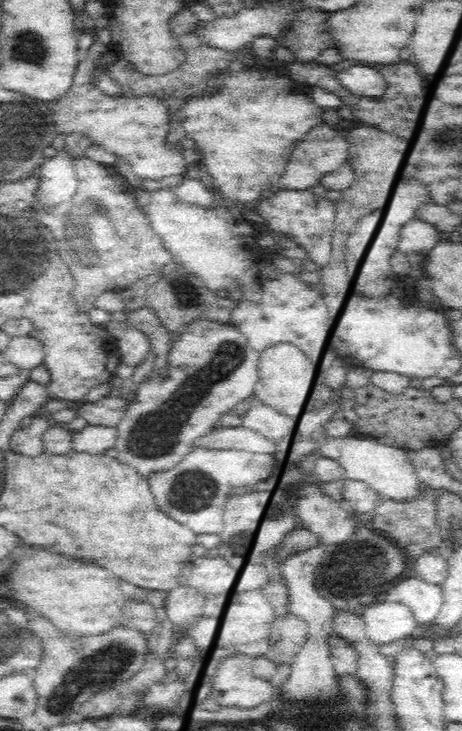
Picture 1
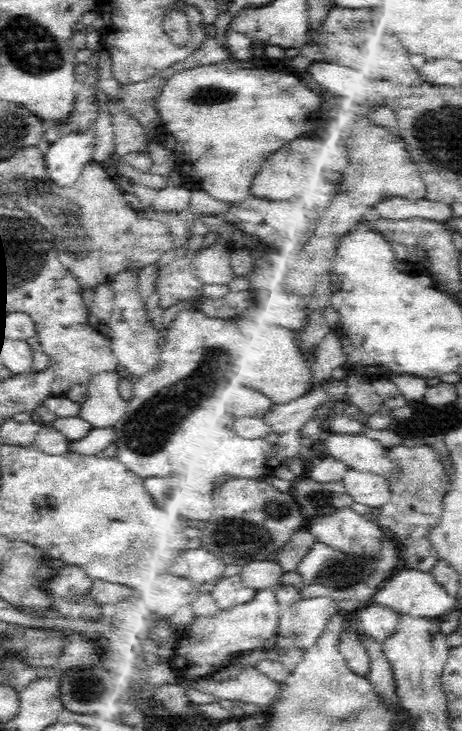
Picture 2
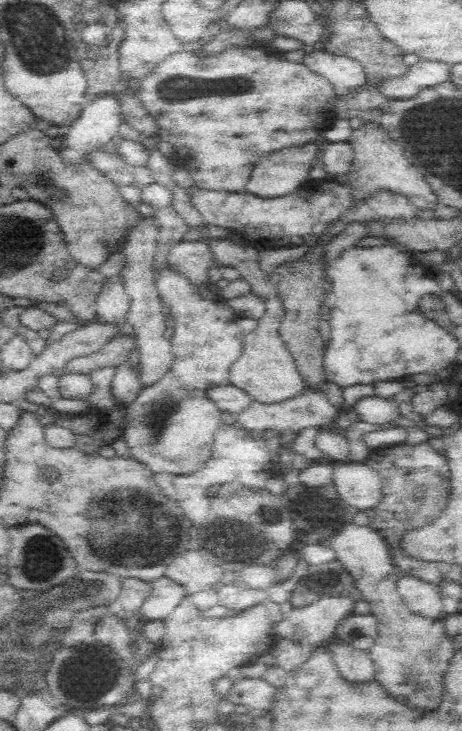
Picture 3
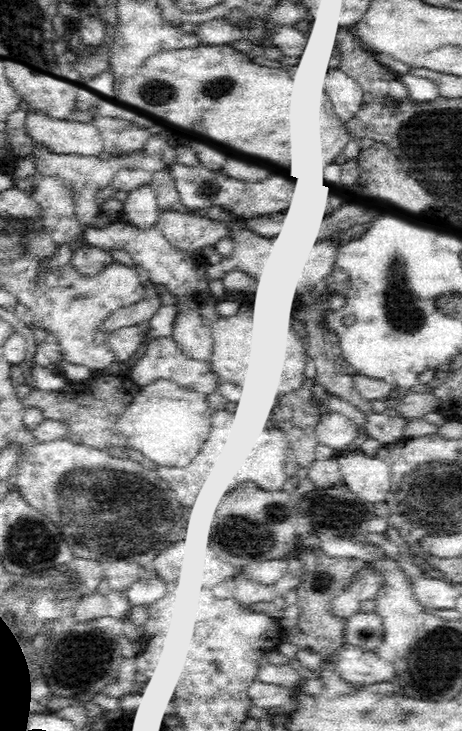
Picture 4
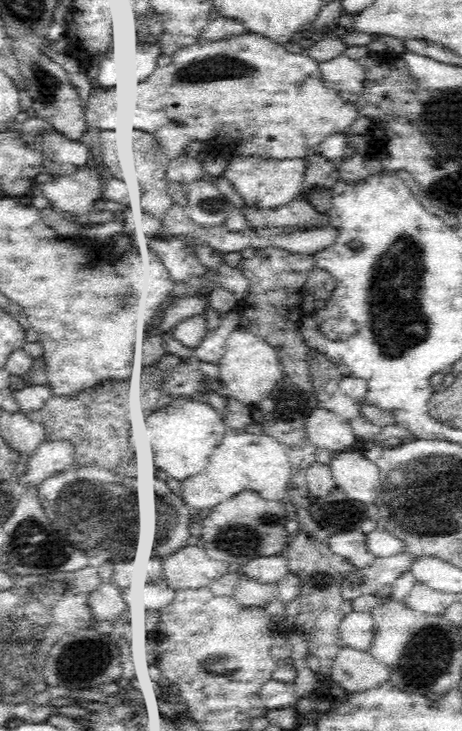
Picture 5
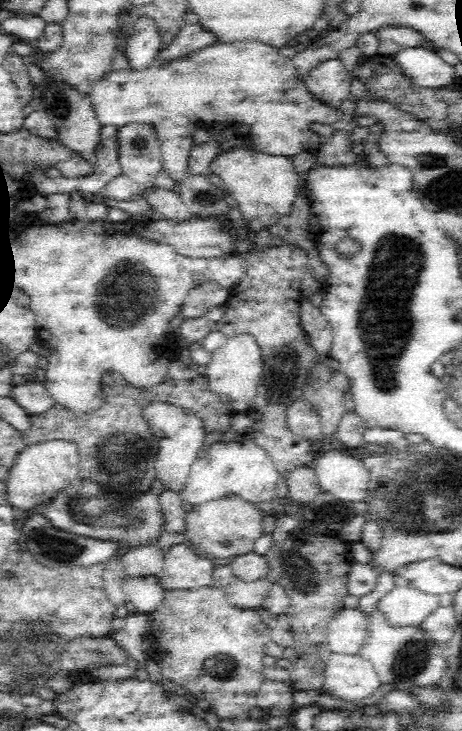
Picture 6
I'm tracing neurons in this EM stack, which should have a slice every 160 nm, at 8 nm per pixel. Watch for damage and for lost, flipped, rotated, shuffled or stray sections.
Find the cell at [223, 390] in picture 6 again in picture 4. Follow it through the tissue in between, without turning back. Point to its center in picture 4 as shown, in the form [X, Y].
[242, 354]

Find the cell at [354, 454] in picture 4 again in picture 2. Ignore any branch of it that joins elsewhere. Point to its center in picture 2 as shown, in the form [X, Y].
[364, 487]

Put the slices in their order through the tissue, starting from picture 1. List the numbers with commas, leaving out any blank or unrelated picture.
1, 2, 3, 4, 5, 6

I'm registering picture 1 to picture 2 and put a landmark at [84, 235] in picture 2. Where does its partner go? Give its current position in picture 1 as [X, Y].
[91, 232]

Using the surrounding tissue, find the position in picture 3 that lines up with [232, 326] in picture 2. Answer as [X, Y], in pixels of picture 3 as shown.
[233, 320]

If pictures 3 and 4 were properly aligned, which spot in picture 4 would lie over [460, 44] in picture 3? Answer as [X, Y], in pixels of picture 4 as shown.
[458, 59]

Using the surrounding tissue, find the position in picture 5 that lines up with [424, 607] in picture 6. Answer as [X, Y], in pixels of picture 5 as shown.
[435, 606]

